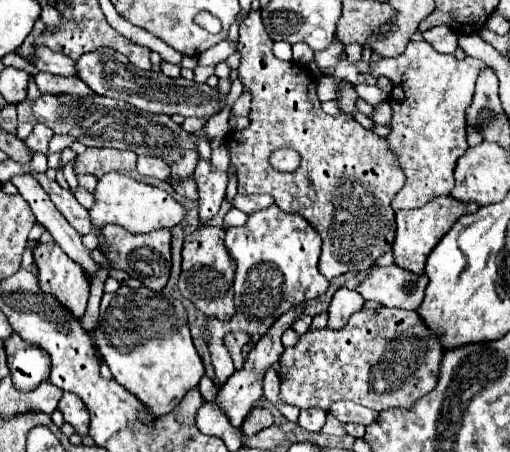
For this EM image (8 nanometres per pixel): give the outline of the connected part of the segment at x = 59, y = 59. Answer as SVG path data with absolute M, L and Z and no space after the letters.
M37 47L35 49L35 65L39 71L45 71L45 73L53 73L53 75L61 75L61 77L77 77L77 71L73 69L75 61L61 55L61 53L55 53L47 47Z

